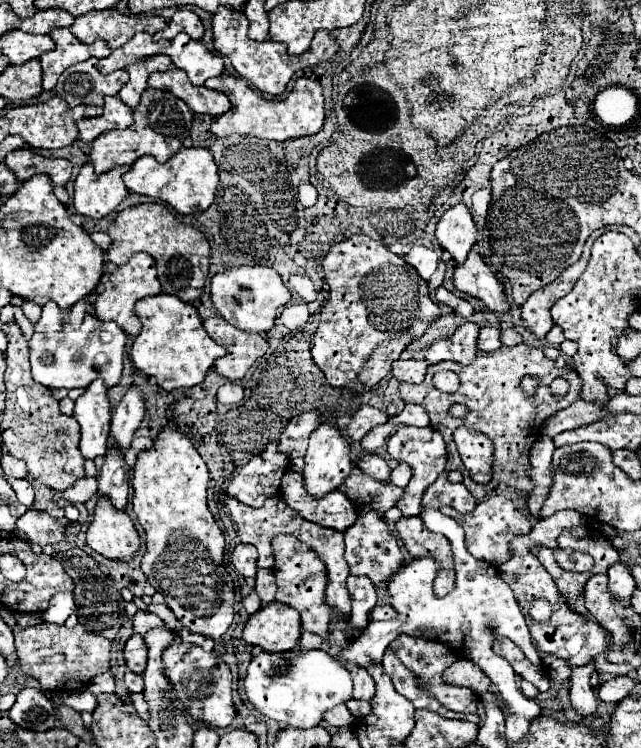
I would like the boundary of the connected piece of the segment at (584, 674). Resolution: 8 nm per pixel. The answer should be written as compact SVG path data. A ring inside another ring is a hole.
M590 661L586 667L578 667L572 669L572 677L570 677L570 703L572 709L580 715L580 717L590 717L596 715L598 709L598 699L594 695L594 687L590 685L590 675L594 671L594 661Z

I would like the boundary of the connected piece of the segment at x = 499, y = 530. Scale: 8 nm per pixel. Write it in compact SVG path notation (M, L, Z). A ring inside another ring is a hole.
M489 496L480 505L476 505L470 513L458 513L450 506L443 506L442 513L456 519L462 525L462 529L466 533L468 551L474 557L486 559L488 563L494 563L494 565L506 563L510 559L510 541L518 535L530 533L530 529L532 529L530 519L524 513L520 513L514 507L514 503L504 496Z

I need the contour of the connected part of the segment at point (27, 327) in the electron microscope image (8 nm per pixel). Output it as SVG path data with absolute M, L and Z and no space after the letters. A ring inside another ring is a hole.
M14 307L14 316L26 340L29 341L34 333L33 324L26 318L20 307Z

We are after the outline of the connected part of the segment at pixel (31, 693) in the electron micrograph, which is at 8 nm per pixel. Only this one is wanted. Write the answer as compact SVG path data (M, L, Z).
M22 689L8 711L10 719L30 731L48 731L54 727L54 703L40 689Z

